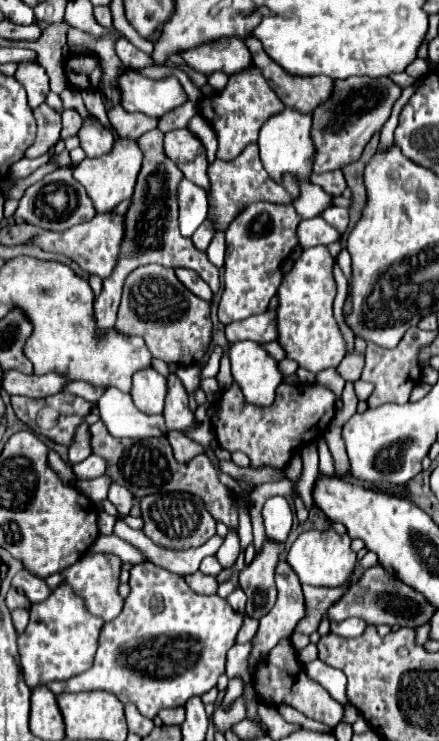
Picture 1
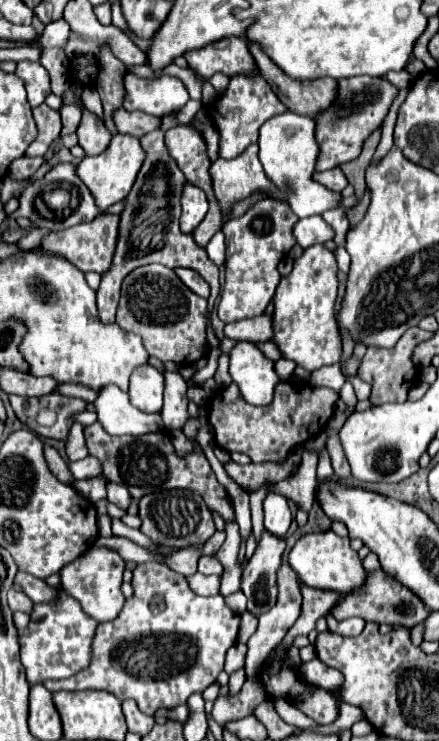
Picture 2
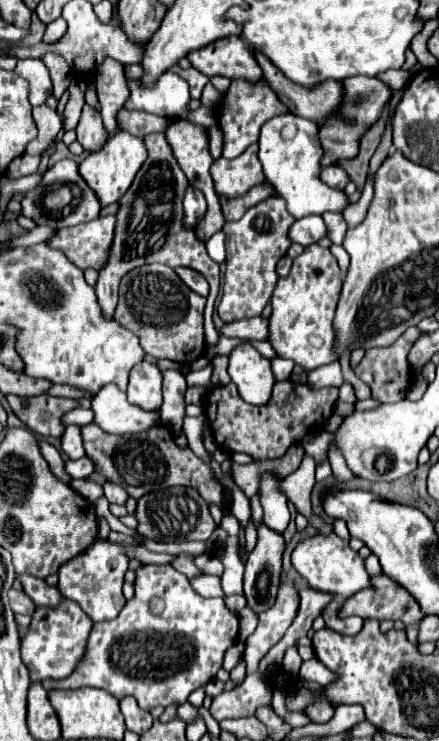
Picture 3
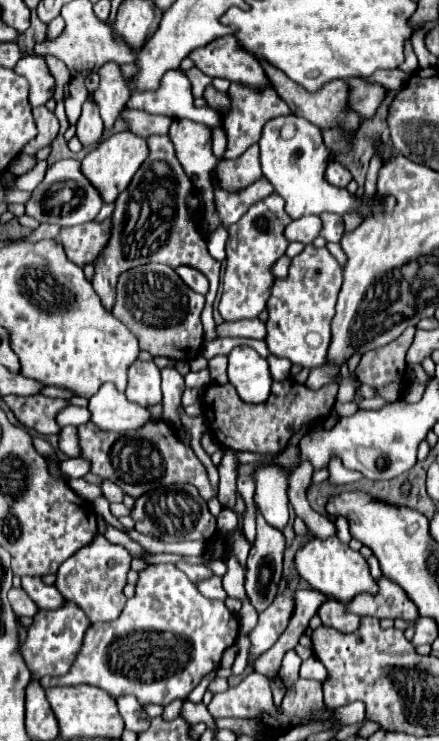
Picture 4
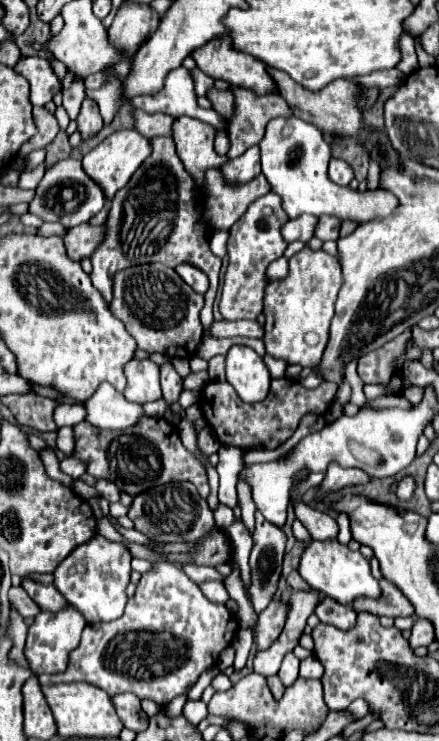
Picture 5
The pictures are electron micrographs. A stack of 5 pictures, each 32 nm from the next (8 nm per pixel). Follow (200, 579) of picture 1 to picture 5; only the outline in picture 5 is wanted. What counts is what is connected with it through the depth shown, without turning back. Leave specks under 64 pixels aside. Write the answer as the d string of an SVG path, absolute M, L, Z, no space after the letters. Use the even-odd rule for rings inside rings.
M218 580L204 582L204 584L200 584L200 588L202 588L202 592L204 592L204 596L206 596L208 600L214 600L214 602L218 602L218 604L226 604L226 602L230 600L224 584L218 582Z

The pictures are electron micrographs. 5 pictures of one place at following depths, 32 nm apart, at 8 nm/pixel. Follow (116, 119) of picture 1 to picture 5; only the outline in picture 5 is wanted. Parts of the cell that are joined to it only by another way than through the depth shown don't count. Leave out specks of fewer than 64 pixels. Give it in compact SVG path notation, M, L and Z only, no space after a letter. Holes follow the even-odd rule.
M136 110L136 124L134 128L144 134L146 138L152 136L172 136L172 124L174 118L166 114L148 114L142 110Z

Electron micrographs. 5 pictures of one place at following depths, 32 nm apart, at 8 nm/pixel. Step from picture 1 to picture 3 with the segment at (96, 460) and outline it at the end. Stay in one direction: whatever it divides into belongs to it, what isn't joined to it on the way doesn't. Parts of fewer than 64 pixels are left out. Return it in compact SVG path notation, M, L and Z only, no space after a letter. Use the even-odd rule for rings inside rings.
M90 458L66 460L66 462L64 462L64 470L66 470L66 474L70 474L72 478L86 478L88 474L94 472L94 464L92 464Z

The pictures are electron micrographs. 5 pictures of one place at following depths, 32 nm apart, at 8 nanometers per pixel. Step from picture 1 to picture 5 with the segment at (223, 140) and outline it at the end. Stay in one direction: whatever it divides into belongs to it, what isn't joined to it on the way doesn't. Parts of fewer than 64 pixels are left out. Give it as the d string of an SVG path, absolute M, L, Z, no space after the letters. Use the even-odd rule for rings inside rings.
M232 88L232 92L236 96L236 110L230 118L228 158L236 158L250 146L260 144L260 140L264 138L264 128L272 118L292 116L286 100L276 92L264 96L256 96L246 88Z

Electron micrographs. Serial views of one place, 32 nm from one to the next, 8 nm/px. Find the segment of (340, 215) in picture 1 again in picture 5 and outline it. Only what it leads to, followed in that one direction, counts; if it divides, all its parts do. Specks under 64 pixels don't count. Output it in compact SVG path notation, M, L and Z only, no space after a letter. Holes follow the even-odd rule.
M320 216L314 236L320 238L320 240L338 240L338 230L340 230L340 220L338 218Z

